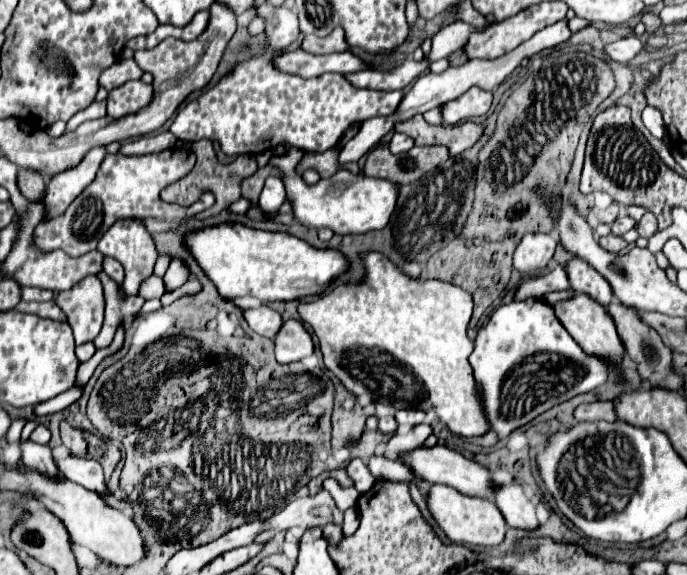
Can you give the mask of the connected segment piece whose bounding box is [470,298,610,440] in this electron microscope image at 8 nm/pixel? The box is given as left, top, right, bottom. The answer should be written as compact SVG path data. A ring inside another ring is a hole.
M538 298L500 306L478 330L474 340L474 352L470 354L470 366L474 368L474 380L478 384L478 394L484 404L490 430L498 434L498 440L508 438L510 432L528 424L552 406L562 404L578 394L590 392L610 378L608 364L604 364L604 360L596 360L596 356L588 356L564 330L552 306Z

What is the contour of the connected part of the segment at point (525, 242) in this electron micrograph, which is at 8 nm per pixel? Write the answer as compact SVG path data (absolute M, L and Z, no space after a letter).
M526 234L514 250L514 268L520 272L538 272L550 262L554 248L556 238L552 234Z

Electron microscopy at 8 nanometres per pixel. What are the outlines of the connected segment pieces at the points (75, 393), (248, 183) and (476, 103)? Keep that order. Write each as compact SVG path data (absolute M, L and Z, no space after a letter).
M74 384L70 390L66 390L66 392L62 392L62 394L58 394L56 398L46 400L46 402L42 402L42 404L34 406L34 412L36 412L38 416L52 414L52 412L60 412L60 410L68 408L70 404L74 404L74 402L76 402L76 400L82 396L82 392L84 392L84 386Z
M264 166L264 168L258 168L256 174L244 178L240 182L240 188L242 188L242 198L248 198L250 202L258 202L258 196L262 192L262 186L264 186L264 180L268 176L280 176L280 170L274 168L274 166Z
M470 88L460 98L444 104L444 122L458 124L474 116L484 116L492 104L492 92L482 88Z

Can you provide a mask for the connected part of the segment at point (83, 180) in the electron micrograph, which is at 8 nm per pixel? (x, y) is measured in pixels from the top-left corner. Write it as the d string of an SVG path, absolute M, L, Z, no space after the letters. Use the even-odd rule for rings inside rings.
M102 146L92 148L76 168L64 170L50 178L46 198L44 198L44 204L50 208L48 218L62 214L70 206L70 202L94 180L96 170L104 160L104 156L106 150Z

